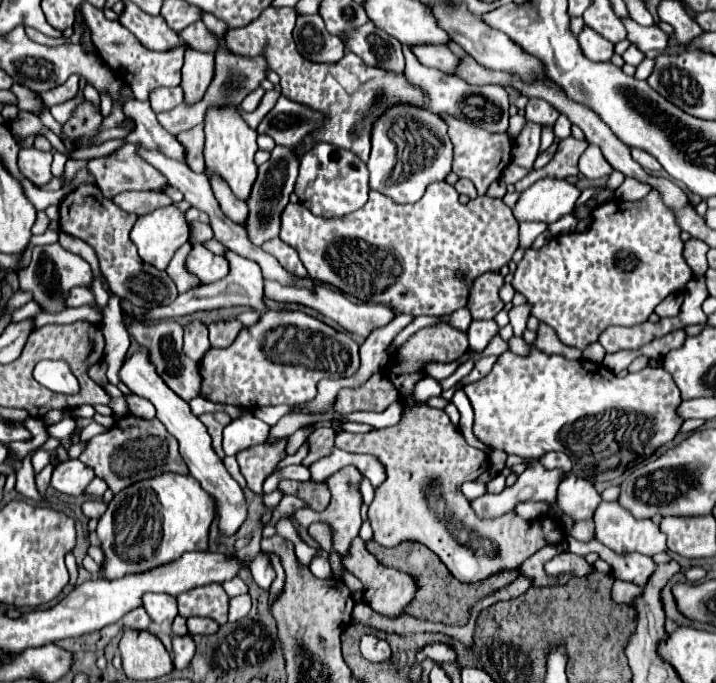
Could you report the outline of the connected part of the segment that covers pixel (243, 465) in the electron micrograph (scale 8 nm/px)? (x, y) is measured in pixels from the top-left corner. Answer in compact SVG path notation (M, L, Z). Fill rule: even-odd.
M282 438L276 444L262 444L262 446L254 446L248 450L238 452L238 464L242 470L242 476L246 478L246 486L262 496L262 484L264 480L274 472L276 464L286 456L286 438Z

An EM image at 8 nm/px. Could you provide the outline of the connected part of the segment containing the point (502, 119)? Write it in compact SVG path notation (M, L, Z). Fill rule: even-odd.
M404 46L404 56L406 56L404 74L412 84L420 86L428 94L432 112L448 112L458 120L480 124L488 132L506 132L508 118L510 118L510 114L508 114L510 100L508 100L508 92L504 88L500 88L500 86L472 86L456 76L438 72L436 68L428 68L418 62L418 58L410 52L408 46Z

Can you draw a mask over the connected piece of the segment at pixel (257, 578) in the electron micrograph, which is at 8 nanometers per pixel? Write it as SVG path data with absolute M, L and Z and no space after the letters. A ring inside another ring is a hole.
M264 552L256 554L256 558L252 558L250 570L252 570L254 582L256 582L260 588L264 588L264 590L268 590L270 584L272 584L272 580L276 578L276 572L274 572L274 568L272 568L272 564L270 564L270 556L266 556Z

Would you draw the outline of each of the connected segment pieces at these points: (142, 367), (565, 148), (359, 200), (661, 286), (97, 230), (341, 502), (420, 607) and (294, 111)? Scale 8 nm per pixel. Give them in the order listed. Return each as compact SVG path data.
M138 350L132 356L128 356L118 372L120 380L132 390L132 394L148 400L154 404L156 408L156 418L166 426L166 430L176 436L176 440L180 442L180 454L184 458L184 462L190 468L190 476L194 476L202 488L206 492L210 492L216 502L218 502L218 514L220 514L220 530L224 534L234 534L238 532L240 524L246 520L246 502L244 502L244 494L242 488L238 486L238 482L228 474L228 470L224 468L222 460L216 456L216 452L212 450L212 440L210 434L206 430L206 426L198 420L198 416L192 414L188 402L184 402L176 392L172 392L166 382L156 374L154 364L150 362L150 356L146 350Z
M568 136L564 140L560 140L560 148L556 152L556 156L550 160L548 166L540 168L540 170L532 170L530 174L526 174L520 182L514 184L516 192L524 192L526 188L530 188L536 180L542 178L568 178L568 176L576 176L578 174L578 160L582 156L582 152L588 148L586 140L576 140L574 136Z
M318 144L310 152L302 156L300 162L300 174L296 180L294 192L298 194L300 202L314 214L322 218L336 218L350 214L358 208L362 208L368 200L368 170L366 164L354 156L352 152L346 152L342 148L336 148L332 144Z
M654 188L638 202L612 198L594 208L592 224L586 232L554 236L538 250L528 248L524 258L518 262L512 286L532 306L530 314L552 326L562 344L584 350L592 342L598 342L600 334L608 326L642 324L666 296L686 290L692 270L682 256L684 242L680 232L674 212L662 204L662 198Z
M82 184L60 204L60 230L84 240L90 244L100 262L100 274L108 282L110 290L116 292L122 300L130 300L134 306L152 308L156 304L170 304L178 290L172 284L172 278L166 272L156 270L150 264L144 264L136 252L136 246L130 240L130 230L136 222L134 214L120 210L112 200L104 198L98 186Z
M348 466L348 468L342 468L340 472L336 472L334 476L330 476L326 482L330 486L330 492L332 492L332 502L330 506L324 510L324 512L314 512L314 510L298 510L296 516L294 516L294 522L308 528L310 524L314 522L324 522L324 524L330 524L330 528L334 530L334 548L340 552L340 554L346 554L348 552L348 546L350 546L350 540L358 536L360 532L360 524L362 524L362 518L360 518L360 504L362 504L362 494L358 490L358 484L362 480L362 474Z
M374 540L366 542L366 548L370 548L370 552L376 556L376 560L388 568L396 568L400 572L406 572L414 578L416 582L416 596L414 600L404 608L406 614L422 618L422 620L438 620L444 624L464 624L468 622L468 610L470 606L480 600L482 596L488 596L492 592L496 592L502 586L508 586L512 580L518 578L518 570L506 570L500 574L494 574L478 584L462 584L458 582L448 568L442 564L442 560L426 546L422 546L420 542L402 542L396 548L382 548L380 544L376 544Z
M280 96L276 106L268 112L268 116L258 124L258 134L268 134L274 138L278 146L296 146L300 144L312 130L320 128L324 116L306 106L300 106L286 96Z

